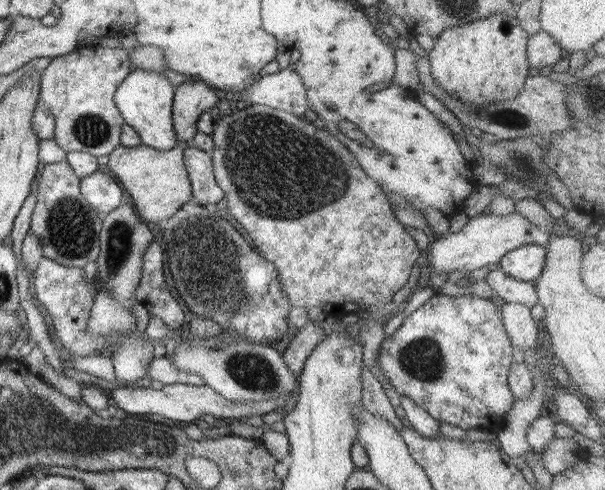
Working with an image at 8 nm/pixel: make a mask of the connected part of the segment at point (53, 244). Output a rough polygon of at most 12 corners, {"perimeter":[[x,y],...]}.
{"perimeter":[[66,160],[41,166],[29,229],[42,256],[82,268],[102,215]]}

